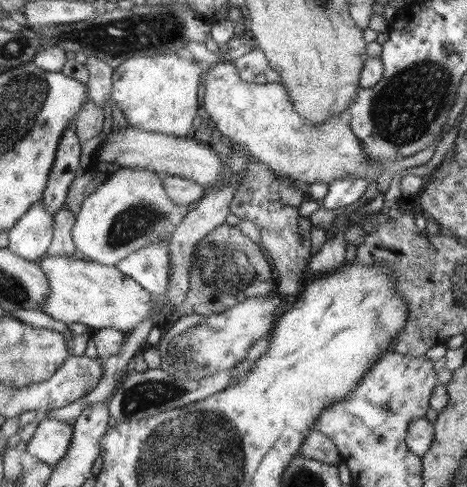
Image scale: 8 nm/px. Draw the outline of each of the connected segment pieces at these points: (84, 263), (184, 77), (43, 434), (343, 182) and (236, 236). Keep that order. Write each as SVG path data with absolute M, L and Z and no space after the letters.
M44 255L38 260L49 284L49 293L41 306L41 311L54 320L67 325L79 322L89 326L92 331L101 328L115 328L125 334L140 321L153 318L161 326L166 312L155 312L156 304L150 299L150 292L142 288L131 276L120 272L116 266L95 263L86 259L76 259L74 255Z
M176 53L130 57L113 68L111 98L131 127L188 138L193 136L192 120L201 107L198 90L202 71L195 59L184 59Z
M44 419L39 423L32 440L27 442L26 452L52 468L64 458L74 436L71 422Z
M350 175L333 180L329 184L328 193L319 203L328 210L350 206L366 192L369 182L366 177L360 175Z
M228 223L217 226L199 240L190 267L190 284L184 297L172 308L176 315L198 313L220 314L248 297L276 292L276 280L271 263L260 249L259 240L245 225Z

